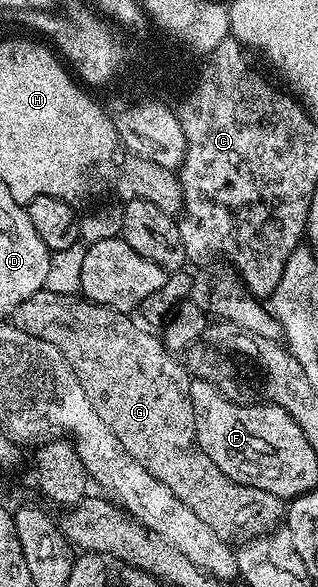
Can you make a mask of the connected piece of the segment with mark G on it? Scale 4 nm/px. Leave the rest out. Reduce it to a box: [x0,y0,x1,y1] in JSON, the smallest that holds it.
[17,288,285,544]

